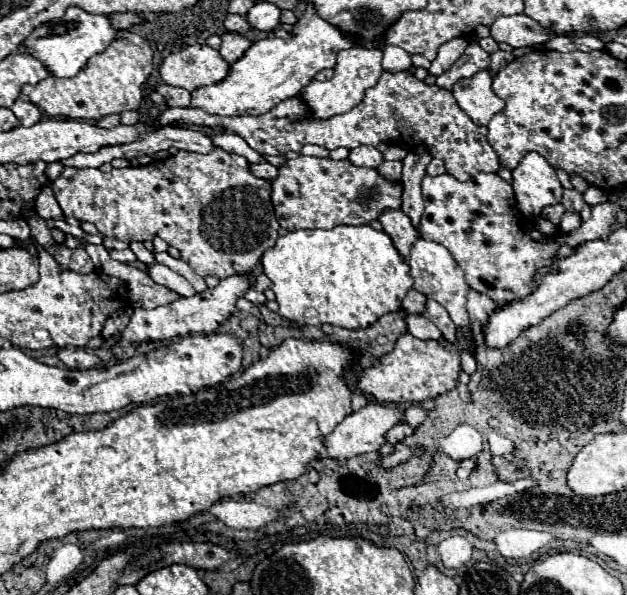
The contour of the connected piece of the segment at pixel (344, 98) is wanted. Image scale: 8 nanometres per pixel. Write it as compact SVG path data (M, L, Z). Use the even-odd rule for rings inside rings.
M352 46L348 50L342 50L336 58L336 66L334 66L334 76L326 82L318 82L312 80L306 88L302 88L300 96L306 100L308 108L312 110L312 114L316 118L330 118L336 114L344 114L348 110L352 110L356 104L362 102L364 92L372 86L376 86L378 78L382 74L382 48L366 48L366 46Z

